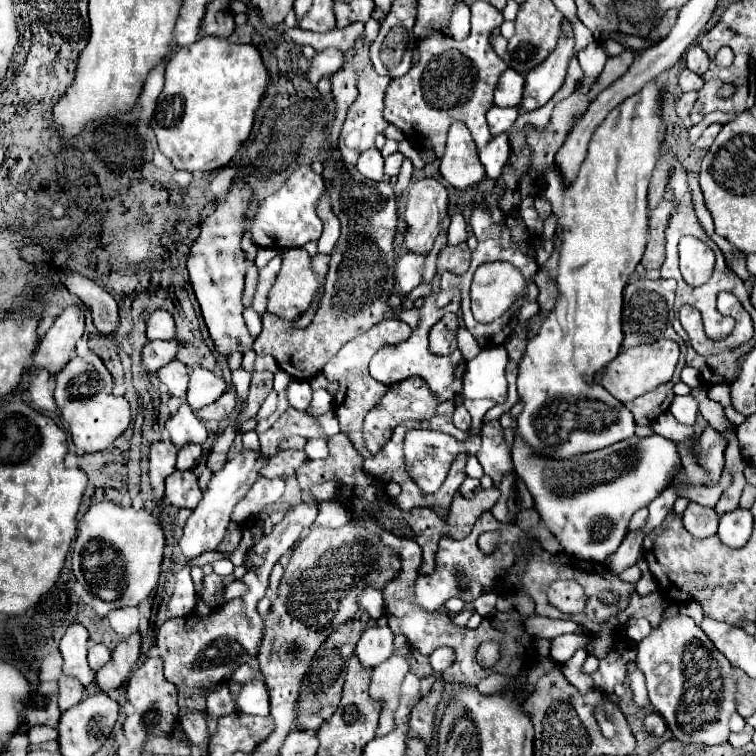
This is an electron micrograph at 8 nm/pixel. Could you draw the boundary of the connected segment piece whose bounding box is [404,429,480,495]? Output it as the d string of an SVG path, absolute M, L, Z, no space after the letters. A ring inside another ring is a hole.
M480 429L478 433L468 431L468 437L464 441L454 439L452 435L446 433L438 433L438 431L408 431L406 439L404 439L404 465L408 475L412 477L412 481L420 487L422 493L434 493L438 491L438 485L444 483L452 461L460 455L460 453L476 453L480 447Z

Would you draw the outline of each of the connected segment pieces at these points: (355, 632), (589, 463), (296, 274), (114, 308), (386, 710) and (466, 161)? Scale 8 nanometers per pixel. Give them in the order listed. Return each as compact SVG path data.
M360 617L348 621L338 631L334 631L324 641L324 645L316 651L314 661L310 663L310 671L302 679L302 691L298 695L298 723L296 723L296 727L302 727L306 731L318 729L322 723L326 723L332 717L332 713L340 705L342 685L344 685L344 675L346 675L346 661L344 659L348 659L354 653L354 647L362 635L364 623L366 621Z
M634 435L570 461L546 461L516 437L512 459L516 475L522 477L534 497L540 519L562 543L564 551L578 559L604 563L624 541L630 517L638 509L648 507L676 479L676 473L682 469L680 445L696 459L696 439L672 441L660 435L638 439Z
M288 249L282 269L268 293L268 311L286 321L296 321L310 307L316 289L312 257L306 249Z
M80 273L60 275L60 281L68 287L70 293L76 293L82 303L90 309L94 325L102 335L112 335L120 327L118 303L106 289L98 287L94 281L82 277Z
M404 645L400 649L394 649L392 657L374 667L370 695L374 699L382 699L382 715L380 715L380 727L376 735L386 735L394 727L394 711L398 707L398 693L400 683L404 675L410 671L410 645Z
M452 123L448 131L448 143L440 163L440 175L456 189L476 185L486 175L478 159L476 143L464 123Z

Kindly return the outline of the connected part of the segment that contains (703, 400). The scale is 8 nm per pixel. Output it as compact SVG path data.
M692 389L692 395L698 399L698 409L702 413L702 417L714 427L718 429L720 433L726 433L730 431L730 427L726 425L726 417L724 417L724 409L720 403L708 399L706 391L704 389Z

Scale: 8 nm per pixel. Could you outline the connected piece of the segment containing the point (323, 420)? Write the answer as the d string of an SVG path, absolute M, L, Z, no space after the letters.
M330 409L328 413L324 413L324 415L319 417L317 420L323 430L331 431L328 433L328 435L333 435L340 432L338 419L336 415L334 415L334 411L332 411L332 409Z

